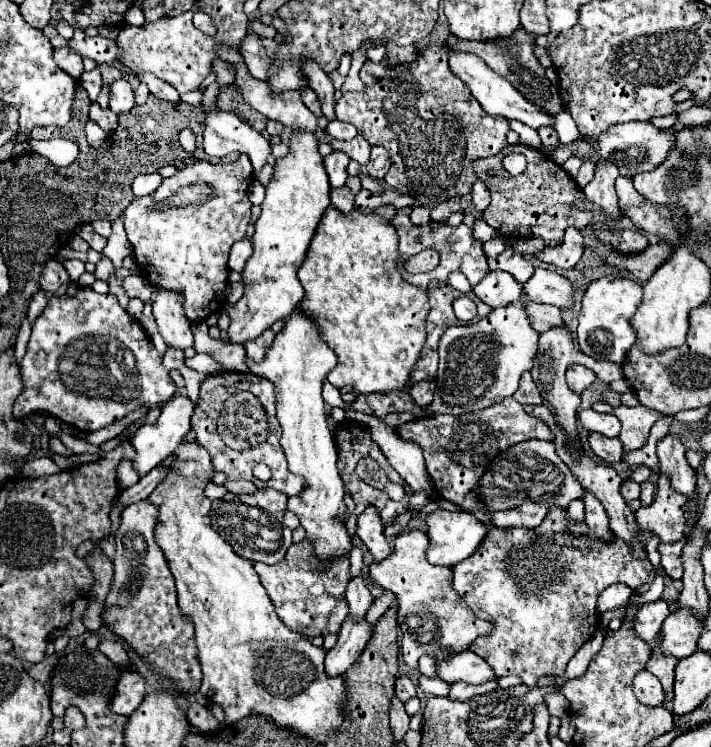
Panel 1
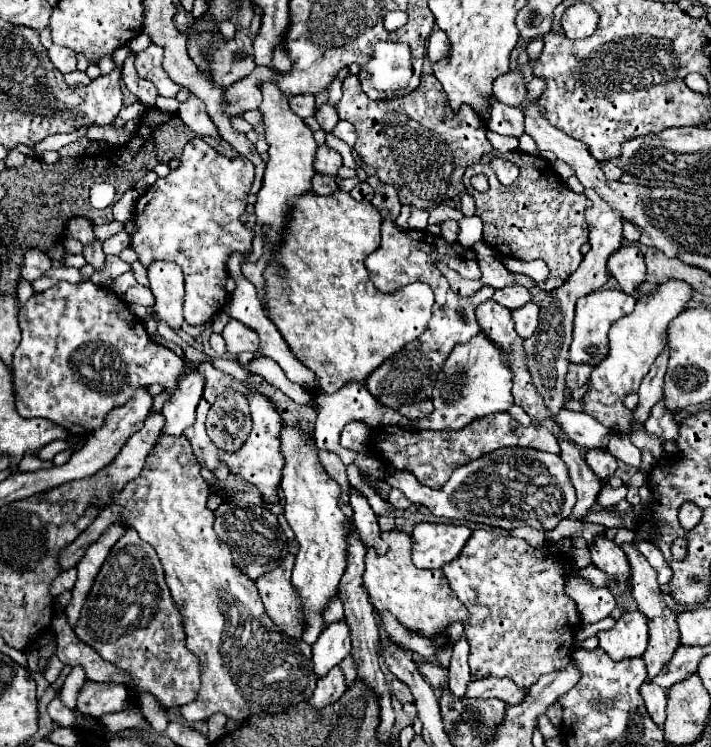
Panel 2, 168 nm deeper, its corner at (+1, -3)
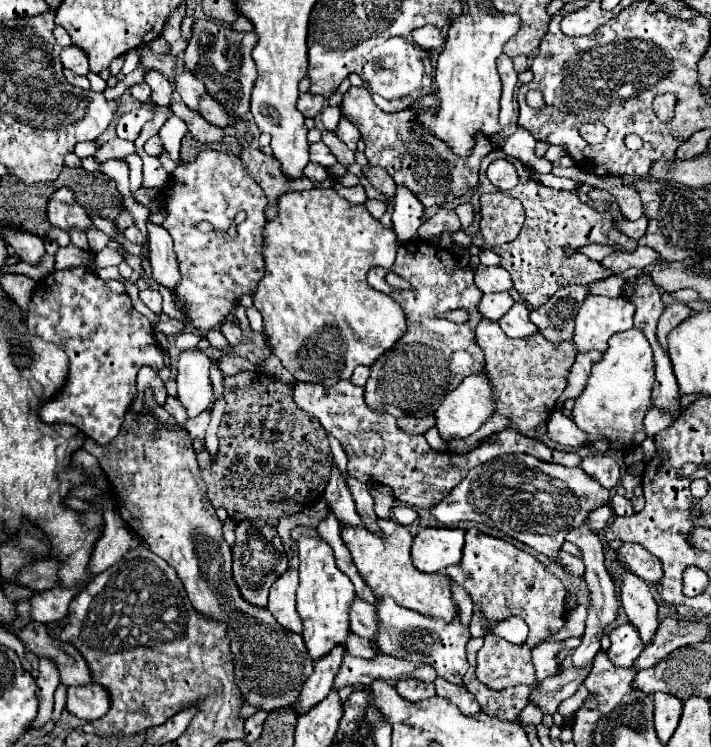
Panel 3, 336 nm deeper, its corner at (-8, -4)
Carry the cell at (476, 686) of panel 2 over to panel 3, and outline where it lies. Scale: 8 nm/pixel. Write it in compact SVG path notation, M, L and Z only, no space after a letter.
M560 670L556 676L548 676L546 680L538 682L530 692L530 702L536 704L544 714L554 714L558 704L572 696L586 678L586 670Z

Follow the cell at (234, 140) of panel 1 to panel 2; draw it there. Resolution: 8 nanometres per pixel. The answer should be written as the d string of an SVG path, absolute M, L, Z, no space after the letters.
M193 93L189 95L189 99L185 103L179 105L177 115L181 117L181 121L197 135L209 135L209 137L217 137L217 129L213 125L213 121L209 119L207 111L205 111L205 103L195 97Z

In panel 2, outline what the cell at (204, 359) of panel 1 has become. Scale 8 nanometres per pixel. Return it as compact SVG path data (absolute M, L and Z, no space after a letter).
M59 281L43 293L35 293L19 311L19 327L23 339L13 353L17 411L27 419L49 419L65 427L71 435L87 435L101 427L105 415L113 407L125 405L137 387L153 383L159 383L165 389L177 387L179 375L187 369L181 357L151 341L143 319L135 317L123 299L91 281L75 285Z

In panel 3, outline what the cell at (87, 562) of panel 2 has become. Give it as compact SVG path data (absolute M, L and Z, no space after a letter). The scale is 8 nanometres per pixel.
M40 660L40 676L38 676L38 700L40 700L40 710L36 720L30 724L32 728L44 726L52 718L52 708L54 708L54 690L58 688L58 668L54 668L54 660Z

